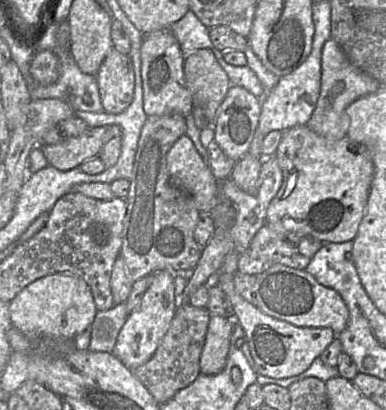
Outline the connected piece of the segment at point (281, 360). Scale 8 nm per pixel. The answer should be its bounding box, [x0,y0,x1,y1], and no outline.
[214,273,336,379]

